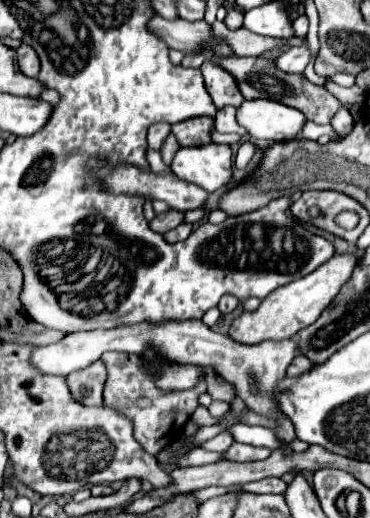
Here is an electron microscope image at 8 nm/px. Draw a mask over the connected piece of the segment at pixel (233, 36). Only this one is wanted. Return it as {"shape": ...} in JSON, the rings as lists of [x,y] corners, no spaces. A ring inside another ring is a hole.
{"shape":[[[223,21],[213,23],[213,33],[215,33],[215,37],[225,39],[233,47],[235,55],[261,55],[283,43],[289,43],[291,47],[307,44],[307,37],[292,37],[289,41],[283,41],[283,39],[273,39],[273,37],[261,37],[257,33],[251,33],[245,27],[241,27],[239,31],[229,31]]]}

